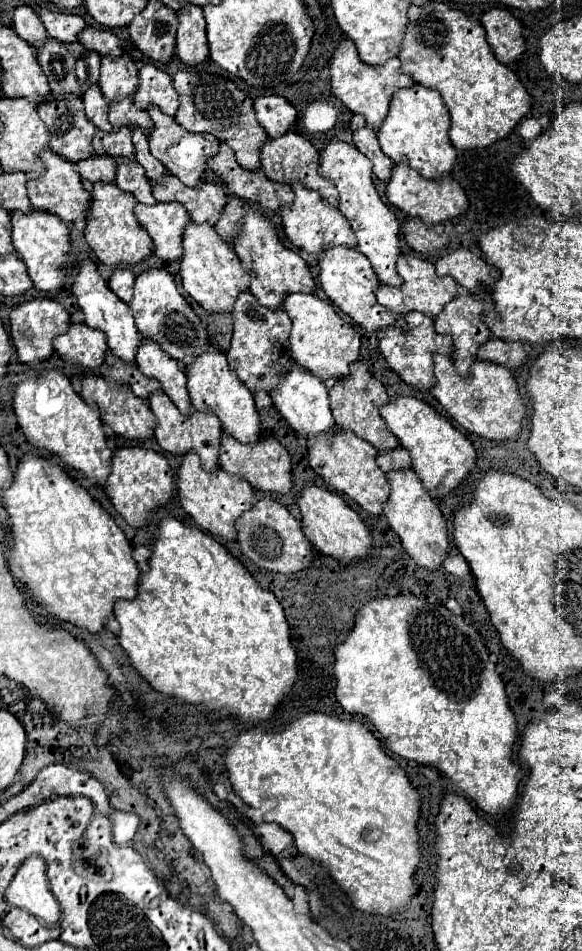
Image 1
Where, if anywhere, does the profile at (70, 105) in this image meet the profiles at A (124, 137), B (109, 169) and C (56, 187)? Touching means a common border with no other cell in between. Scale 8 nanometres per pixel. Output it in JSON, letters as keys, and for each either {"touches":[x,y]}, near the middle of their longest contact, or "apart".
{"A":{"touches":[92,141]},"B":{"touches":[86,158]},"C":{"touches":[62,157]}}

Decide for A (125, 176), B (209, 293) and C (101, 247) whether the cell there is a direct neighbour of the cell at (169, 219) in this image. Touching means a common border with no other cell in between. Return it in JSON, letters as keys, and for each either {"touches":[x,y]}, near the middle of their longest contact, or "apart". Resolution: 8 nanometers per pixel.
{"A":{"touches":[146,204]},"B":{"touches":[182,241]},"C":{"touches":[144,228]}}

